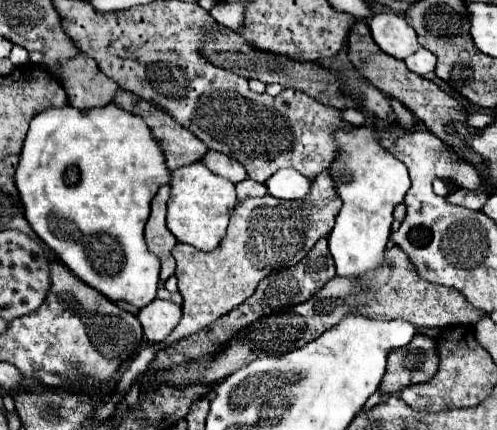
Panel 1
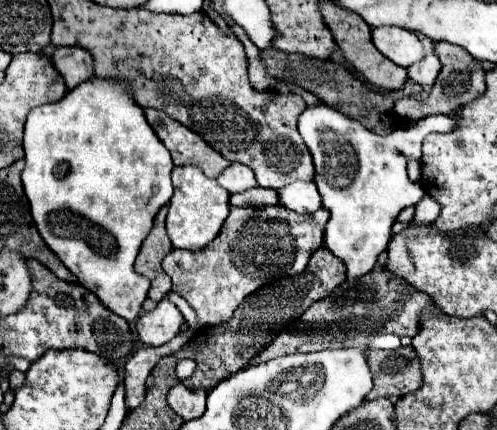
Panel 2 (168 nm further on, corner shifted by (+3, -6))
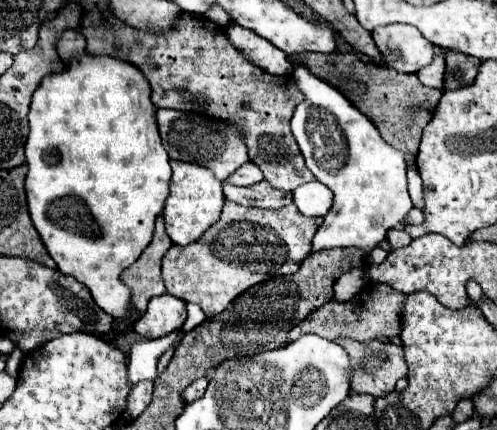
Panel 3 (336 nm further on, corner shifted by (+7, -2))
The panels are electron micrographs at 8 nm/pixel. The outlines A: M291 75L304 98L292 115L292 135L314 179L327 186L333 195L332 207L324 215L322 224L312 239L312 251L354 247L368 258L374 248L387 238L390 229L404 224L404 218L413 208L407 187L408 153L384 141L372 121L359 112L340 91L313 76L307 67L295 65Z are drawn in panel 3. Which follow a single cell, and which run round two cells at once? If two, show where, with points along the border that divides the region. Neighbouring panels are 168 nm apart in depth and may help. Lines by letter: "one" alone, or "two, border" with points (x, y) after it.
A: one

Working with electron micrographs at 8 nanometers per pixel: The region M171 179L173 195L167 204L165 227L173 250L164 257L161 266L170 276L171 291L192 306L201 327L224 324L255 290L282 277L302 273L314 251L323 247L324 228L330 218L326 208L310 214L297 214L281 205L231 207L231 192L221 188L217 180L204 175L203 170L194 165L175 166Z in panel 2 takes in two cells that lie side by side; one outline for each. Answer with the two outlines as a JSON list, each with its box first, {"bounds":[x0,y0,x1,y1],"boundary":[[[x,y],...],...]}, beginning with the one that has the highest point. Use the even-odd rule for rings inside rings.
[{"bounds":[165,165,231,251],"boundary":[[[194,165],[175,166],[171,175],[173,195],[165,220],[165,227],[173,249],[198,251],[204,249],[219,234],[231,210],[231,192],[221,188],[218,181],[204,175]]]},{"bounds":[161,205,330,327],"boundary":[[[281,205],[231,207],[219,234],[208,246],[198,251],[173,249],[164,257],[161,266],[170,276],[171,291],[182,296],[192,306],[201,327],[224,324],[252,292],[277,279],[305,270],[314,251],[323,247],[324,228],[329,218],[330,212],[323,207],[310,214],[297,214]]]}]

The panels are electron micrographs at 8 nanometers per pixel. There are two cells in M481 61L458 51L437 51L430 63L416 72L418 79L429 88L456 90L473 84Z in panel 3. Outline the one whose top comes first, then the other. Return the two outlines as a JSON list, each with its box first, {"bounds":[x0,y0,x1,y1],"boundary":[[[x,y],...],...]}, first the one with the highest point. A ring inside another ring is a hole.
[{"bounds":[443,51,481,91],"boundary":[[[444,51],[445,73],[443,76],[443,91],[456,90],[473,84],[478,75],[481,61],[469,54],[458,51]]]},{"bounds":[416,51,445,89],"boundary":[[[437,51],[430,63],[416,72],[418,79],[424,86],[429,88],[443,89],[443,76],[445,73],[445,55]]]}]

